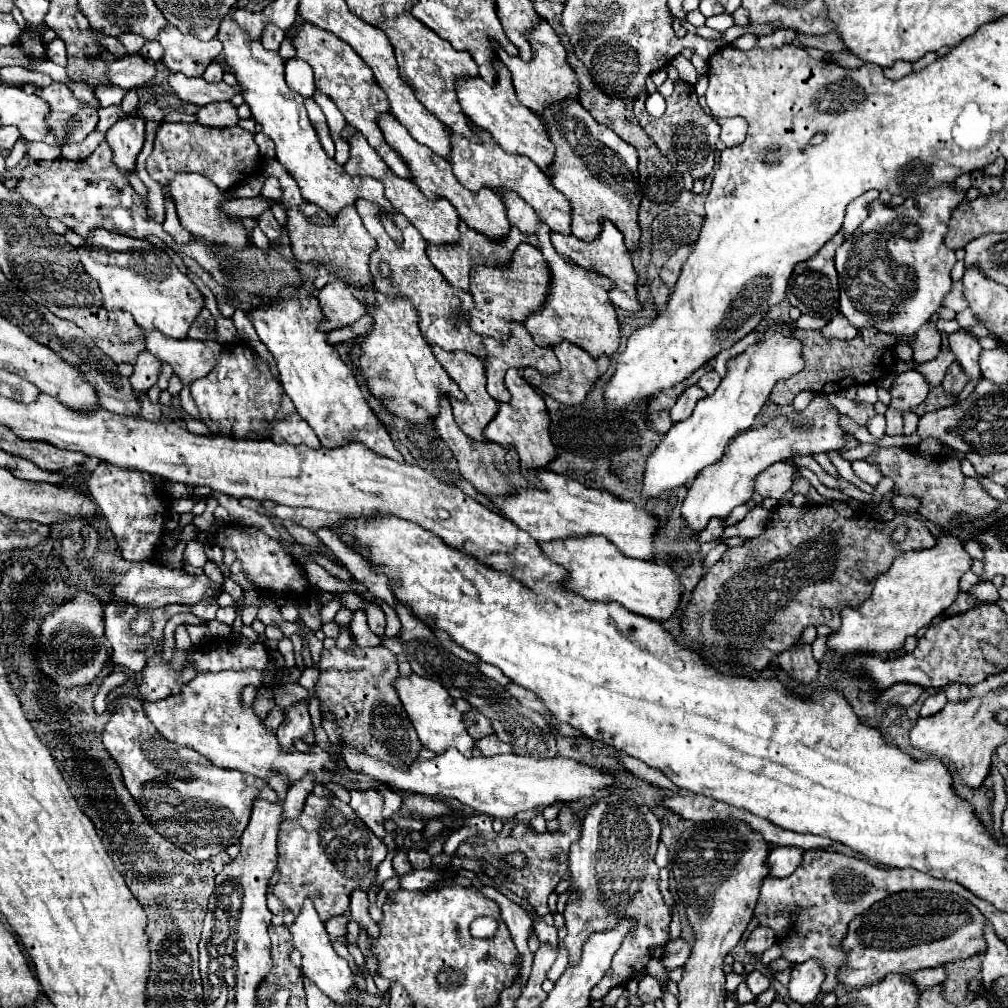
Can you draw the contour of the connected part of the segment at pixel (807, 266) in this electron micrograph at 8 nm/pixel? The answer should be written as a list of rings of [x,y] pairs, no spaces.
[[[842,232],[836,234],[836,238],[828,240],[818,254],[814,254],[812,258],[808,258],[806,262],[800,262],[790,278],[790,286],[788,286],[788,300],[792,306],[796,306],[802,314],[808,314],[812,318],[824,318],[824,320],[832,320],[834,314],[838,314],[838,274],[834,270],[834,252],[836,248],[842,244]]]

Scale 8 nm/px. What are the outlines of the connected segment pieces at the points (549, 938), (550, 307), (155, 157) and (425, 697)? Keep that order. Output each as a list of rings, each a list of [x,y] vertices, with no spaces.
[[[526,910],[528,916],[532,918],[532,924],[534,924],[534,932],[538,936],[540,942],[550,942],[550,944],[558,944],[558,934],[556,934],[556,928],[554,926],[548,926],[536,912],[530,912]]]
[[[500,190],[498,196],[506,206],[510,226],[518,228],[522,234],[538,238],[538,248],[544,260],[548,262],[548,270],[550,270],[550,286],[546,300],[540,306],[540,310],[532,312],[524,320],[524,328],[530,332],[530,336],[538,346],[552,346],[554,342],[570,340],[576,346],[590,352],[594,358],[598,358],[600,354],[612,356],[620,346],[620,324],[616,320],[614,306],[610,304],[608,298],[608,290],[612,288],[612,282],[608,282],[608,278],[604,278],[602,274],[596,274],[594,270],[582,270],[580,266],[560,256],[550,242],[548,226],[544,226],[544,222],[540,222],[532,206],[528,206],[522,198],[516,198],[512,190]]]
[[[164,122],[160,124],[154,140],[154,150],[146,160],[146,170],[152,180],[166,186],[176,172],[196,172],[212,180],[222,192],[238,186],[244,178],[256,172],[260,164],[258,146],[254,134],[234,126],[234,128],[204,128],[188,122]]]
[[[410,674],[410,676],[398,676],[396,682],[396,694],[420,738],[420,742],[432,750],[432,752],[444,752],[448,748],[456,748],[460,750],[464,756],[472,756],[472,748],[474,748],[474,740],[472,736],[466,732],[464,724],[462,724],[462,714],[454,708],[454,702],[448,694],[448,690],[444,690],[444,686],[440,682],[432,682],[428,678],[420,678],[418,674]]]

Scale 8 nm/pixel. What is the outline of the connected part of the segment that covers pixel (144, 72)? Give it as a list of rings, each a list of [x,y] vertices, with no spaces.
[[[130,54],[108,62],[106,78],[124,90],[138,88],[154,78],[154,66],[150,66],[140,54]]]

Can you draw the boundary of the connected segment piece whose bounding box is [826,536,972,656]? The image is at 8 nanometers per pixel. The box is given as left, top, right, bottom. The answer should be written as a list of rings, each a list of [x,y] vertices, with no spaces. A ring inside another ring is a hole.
[[[954,536],[938,538],[936,546],[930,550],[898,556],[886,574],[874,578],[872,594],[860,606],[842,608],[842,626],[828,636],[828,652],[840,656],[898,652],[908,636],[914,636],[922,626],[928,626],[956,600],[960,592],[958,580],[970,570],[970,564],[970,556]]]

